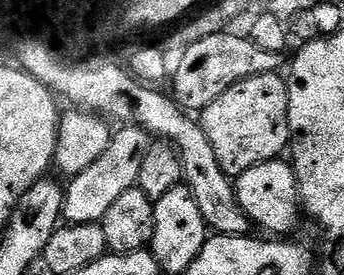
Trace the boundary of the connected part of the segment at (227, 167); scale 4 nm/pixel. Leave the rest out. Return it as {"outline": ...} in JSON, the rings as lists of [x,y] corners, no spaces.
{"outline":[[[279,73],[238,81],[201,110],[201,124],[227,176],[237,179],[249,167],[282,158],[291,144],[287,83]]]}

